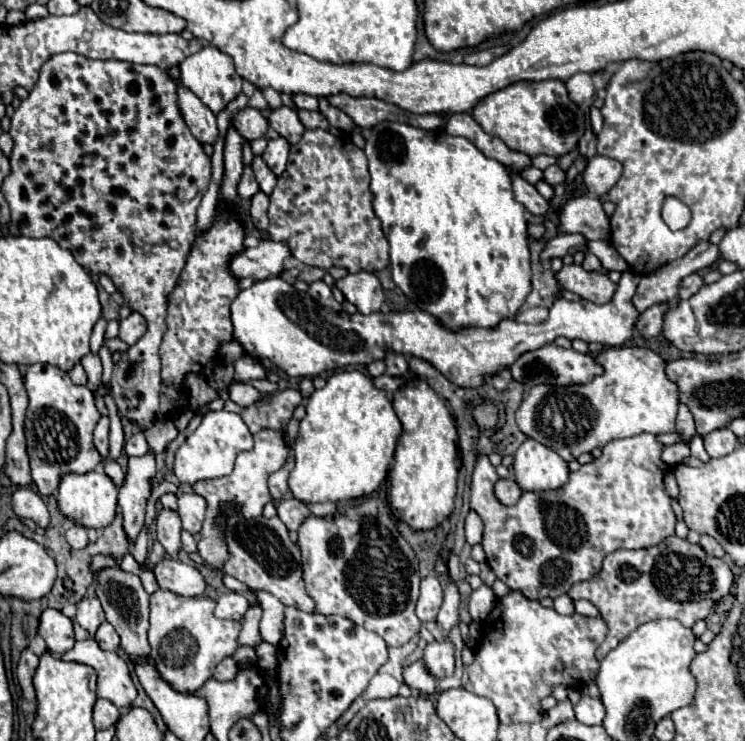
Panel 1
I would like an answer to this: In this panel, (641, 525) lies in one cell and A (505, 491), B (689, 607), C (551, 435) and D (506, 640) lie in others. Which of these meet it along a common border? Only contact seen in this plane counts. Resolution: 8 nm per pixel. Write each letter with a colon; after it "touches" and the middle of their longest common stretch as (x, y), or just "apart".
A: touches (500, 501)
B: touches (615, 551)
C: touches (629, 437)
D: touches (524, 595)

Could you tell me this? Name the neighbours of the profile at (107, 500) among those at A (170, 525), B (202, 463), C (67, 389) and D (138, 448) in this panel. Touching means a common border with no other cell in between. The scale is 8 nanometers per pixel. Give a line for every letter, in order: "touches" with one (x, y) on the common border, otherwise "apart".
A: apart
B: apart
C: touches (73, 472)
D: apart

